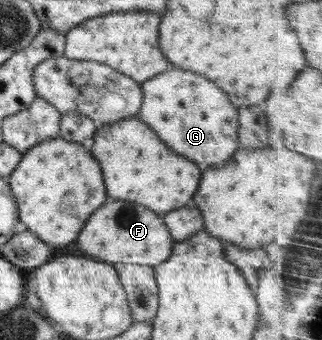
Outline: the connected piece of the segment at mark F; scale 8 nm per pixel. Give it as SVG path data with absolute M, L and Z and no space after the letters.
M119 200L111 201L91 214L76 237L76 247L93 260L155 267L167 261L175 249L175 241L163 221L163 215L143 205Z

